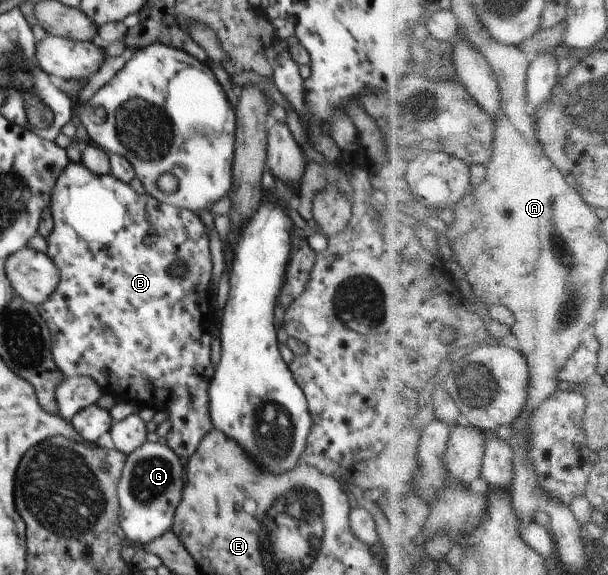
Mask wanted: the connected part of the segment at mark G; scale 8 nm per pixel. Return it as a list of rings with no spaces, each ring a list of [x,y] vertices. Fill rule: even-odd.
[[[146,441],[140,448],[131,452],[125,460],[123,471],[118,483],[119,523],[125,536],[140,546],[147,545],[160,538],[174,524],[174,515],[182,500],[185,485],[185,467],[182,459],[168,446],[158,442]]]

